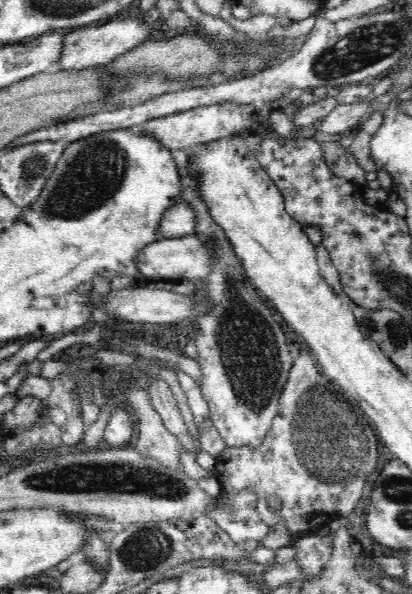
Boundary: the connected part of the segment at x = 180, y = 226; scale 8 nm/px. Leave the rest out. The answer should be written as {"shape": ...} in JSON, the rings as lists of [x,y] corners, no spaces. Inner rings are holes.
{"shape":[[[180,201],[169,208],[159,222],[159,235],[161,238],[174,239],[194,234],[195,213],[188,204]]]}

